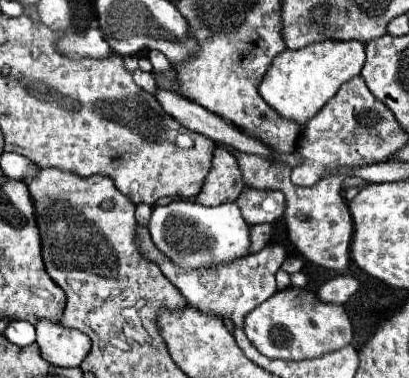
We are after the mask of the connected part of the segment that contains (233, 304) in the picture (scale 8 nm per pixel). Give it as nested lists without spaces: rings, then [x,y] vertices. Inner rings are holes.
[[[145,227],[137,229],[137,243],[141,253],[145,253],[145,257],[149,257],[151,261],[155,261],[161,271],[165,273],[165,277],[183,293],[183,297],[197,309],[201,311],[209,311],[215,313],[219,317],[227,317],[231,319],[237,327],[243,327],[243,317],[255,309],[257,305],[261,305],[265,299],[269,299],[277,287],[275,287],[275,273],[281,267],[281,263],[287,259],[287,251],[281,245],[267,245],[265,249],[261,249],[259,253],[247,255],[239,261],[231,261],[231,263],[221,263],[215,267],[201,267],[201,269],[185,269],[175,265],[173,261],[169,261],[149,239],[149,231]]]

